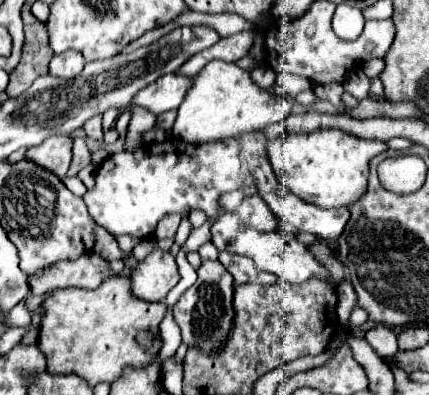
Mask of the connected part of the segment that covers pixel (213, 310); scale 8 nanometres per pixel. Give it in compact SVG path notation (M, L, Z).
M202 261L198 269L198 281L174 305L174 319L182 331L182 341L186 345L194 345L204 353L214 353L220 347L232 329L232 293L234 281L224 265L220 261Z

